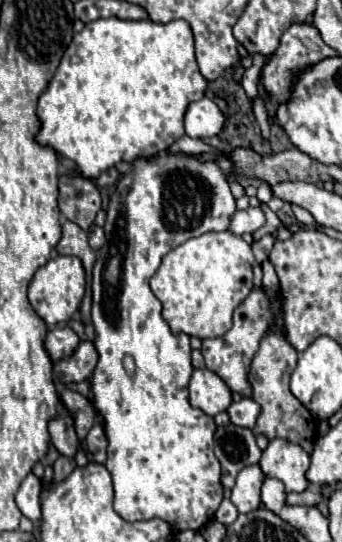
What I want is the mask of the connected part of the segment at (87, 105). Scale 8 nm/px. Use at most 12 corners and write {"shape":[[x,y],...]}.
{"shape":[[98,18],[36,140],[96,178],[184,136],[208,80],[186,20]]}

